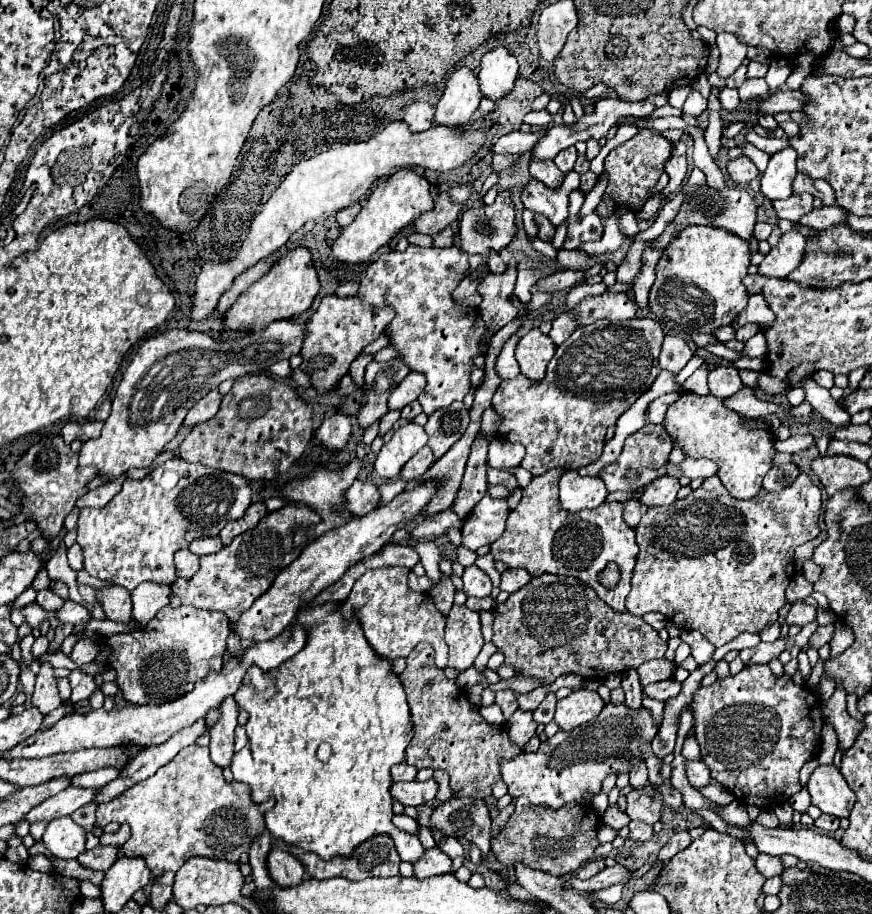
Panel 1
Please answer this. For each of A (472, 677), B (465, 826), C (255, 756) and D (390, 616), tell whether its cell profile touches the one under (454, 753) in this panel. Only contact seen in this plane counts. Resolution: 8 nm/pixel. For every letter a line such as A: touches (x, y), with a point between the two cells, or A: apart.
A: touches (459, 685)
B: touches (469, 797)
C: touches (410, 716)
D: touches (433, 653)

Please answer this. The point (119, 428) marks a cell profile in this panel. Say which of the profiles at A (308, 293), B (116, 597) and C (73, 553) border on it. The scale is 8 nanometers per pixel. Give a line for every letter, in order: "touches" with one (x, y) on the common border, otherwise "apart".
A: touches (269, 324)
B: apart
C: apart

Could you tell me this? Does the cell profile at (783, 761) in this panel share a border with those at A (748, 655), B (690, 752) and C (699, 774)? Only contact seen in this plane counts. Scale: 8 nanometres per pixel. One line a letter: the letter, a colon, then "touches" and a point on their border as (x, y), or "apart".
A: touches (756, 664)
B: touches (697, 743)
C: touches (707, 767)

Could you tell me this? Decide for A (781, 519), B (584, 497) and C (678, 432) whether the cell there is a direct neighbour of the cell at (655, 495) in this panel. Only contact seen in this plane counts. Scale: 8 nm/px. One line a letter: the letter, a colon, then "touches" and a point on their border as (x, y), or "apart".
A: touches (662, 505)
B: apart
C: apart

